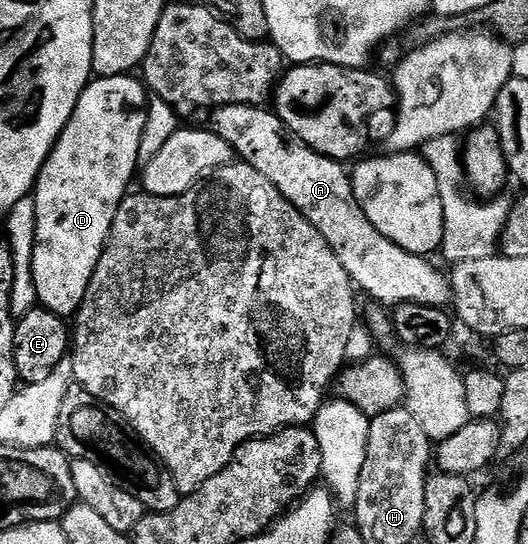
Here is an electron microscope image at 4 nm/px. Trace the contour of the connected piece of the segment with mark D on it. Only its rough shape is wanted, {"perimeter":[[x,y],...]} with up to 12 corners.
{"perimeter":[[94,77],[31,197],[37,301],[76,315],[150,97]]}

